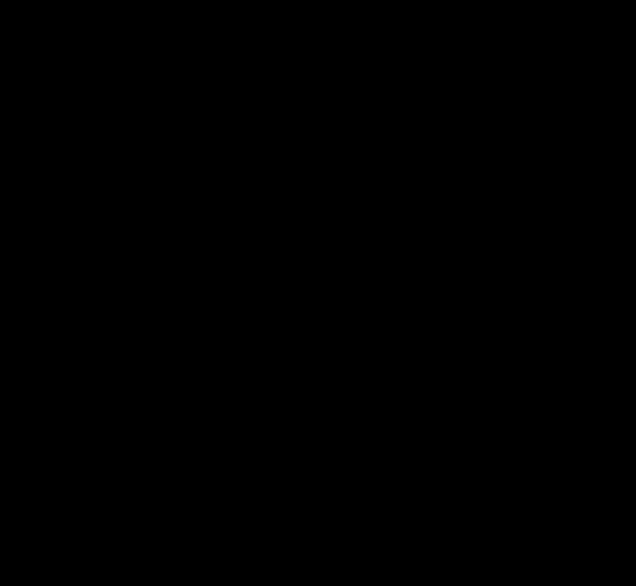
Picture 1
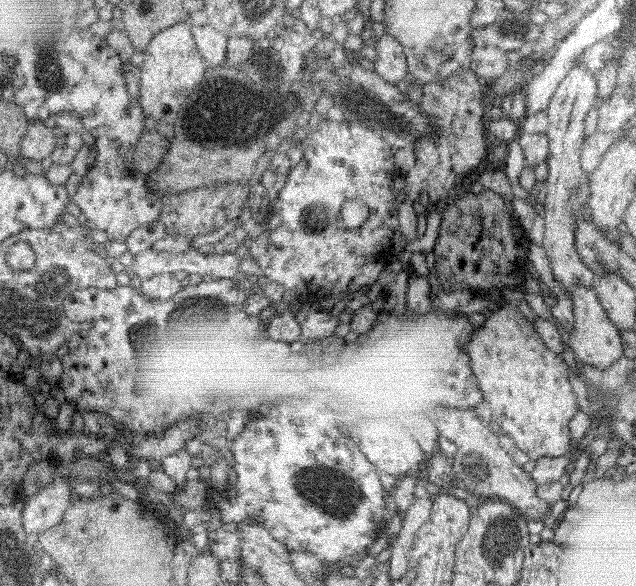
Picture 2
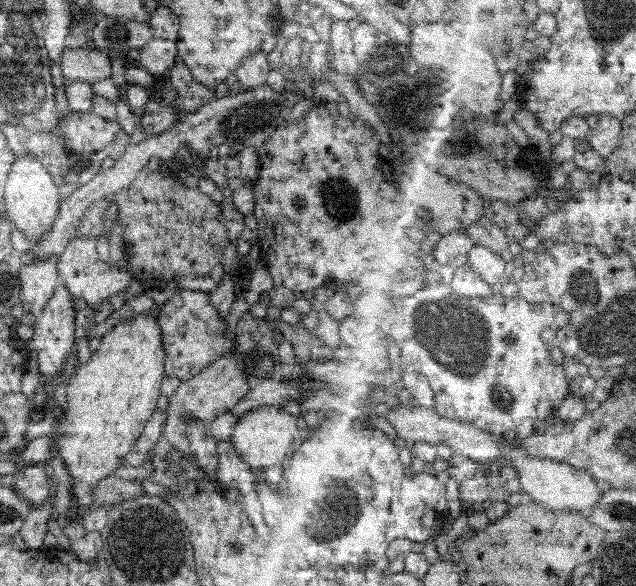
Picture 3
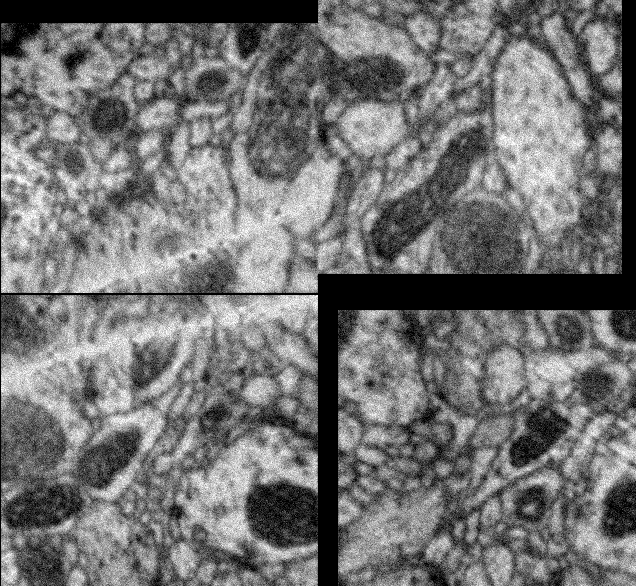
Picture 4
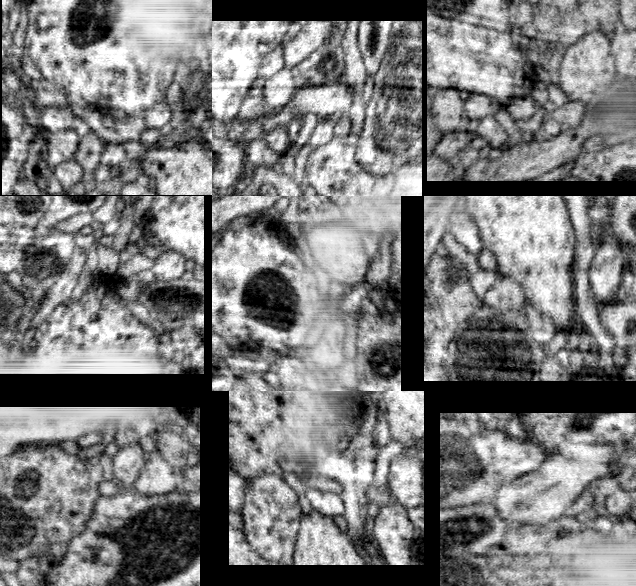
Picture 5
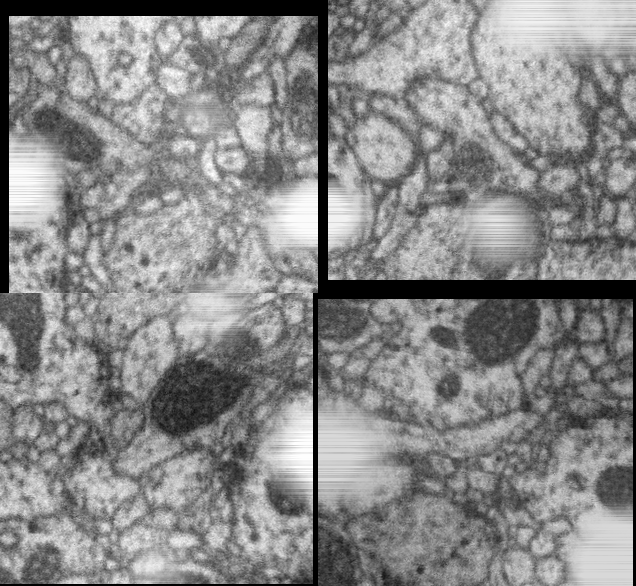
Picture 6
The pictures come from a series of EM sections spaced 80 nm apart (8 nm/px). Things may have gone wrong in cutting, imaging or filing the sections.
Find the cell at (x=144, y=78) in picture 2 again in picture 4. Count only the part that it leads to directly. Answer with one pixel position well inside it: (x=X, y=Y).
(x=504, y=380)

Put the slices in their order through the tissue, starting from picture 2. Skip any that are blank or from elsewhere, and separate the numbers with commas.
2, 6, 3, 5, 4

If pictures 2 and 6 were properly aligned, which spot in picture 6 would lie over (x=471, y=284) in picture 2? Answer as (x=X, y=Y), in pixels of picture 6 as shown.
(x=153, y=290)

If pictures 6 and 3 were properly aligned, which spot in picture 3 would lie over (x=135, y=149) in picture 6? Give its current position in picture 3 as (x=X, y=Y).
(x=195, y=124)

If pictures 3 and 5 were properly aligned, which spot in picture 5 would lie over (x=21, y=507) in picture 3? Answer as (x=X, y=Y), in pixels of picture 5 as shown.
(x=617, y=310)

